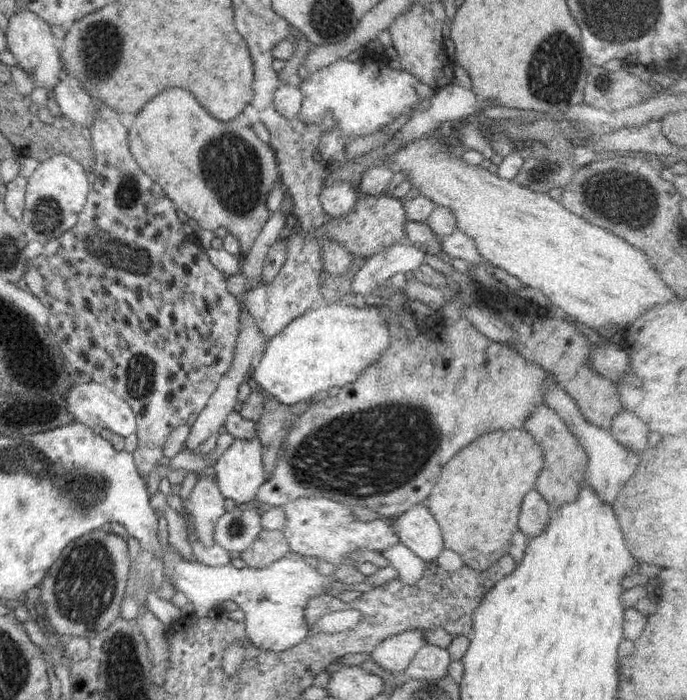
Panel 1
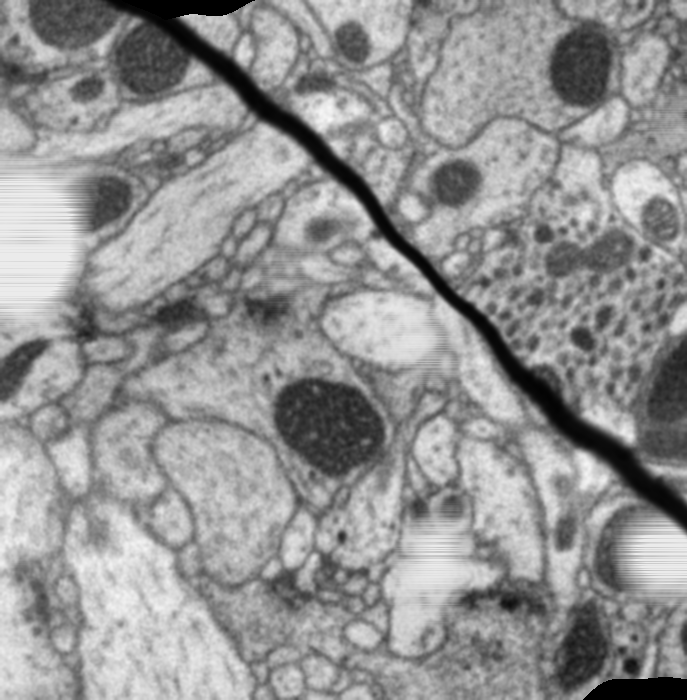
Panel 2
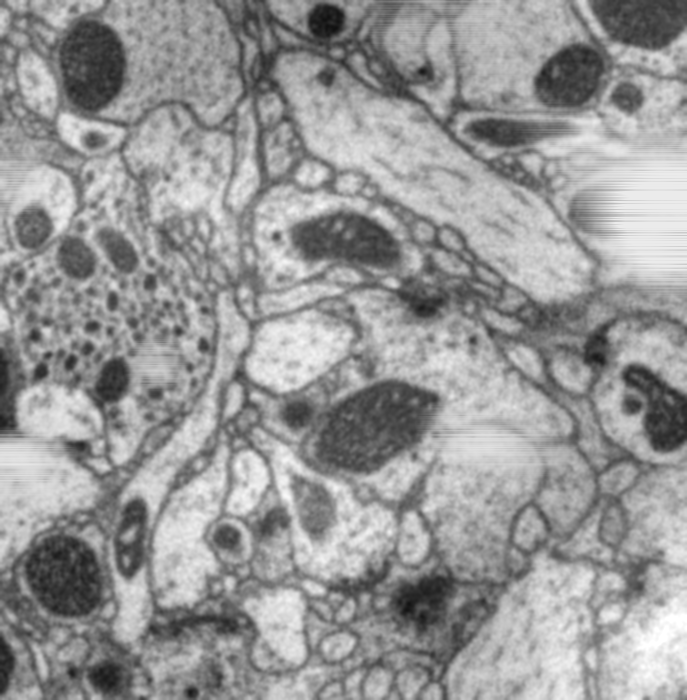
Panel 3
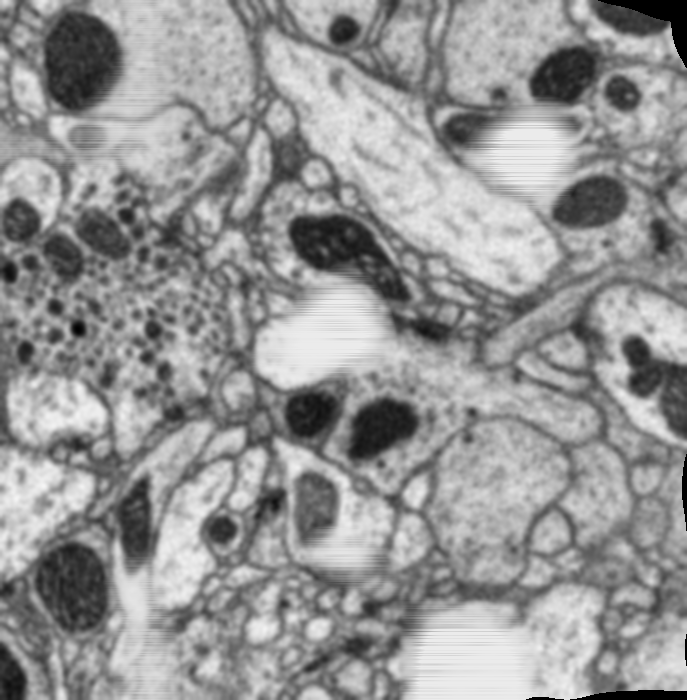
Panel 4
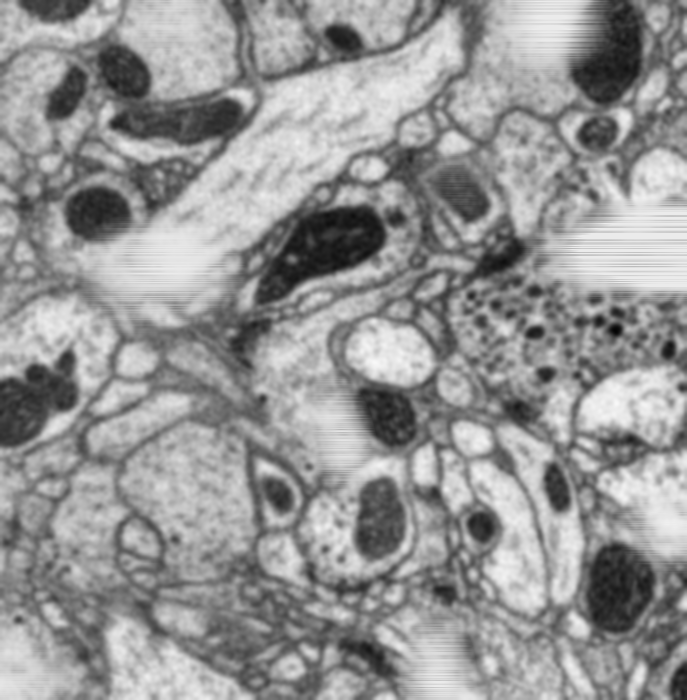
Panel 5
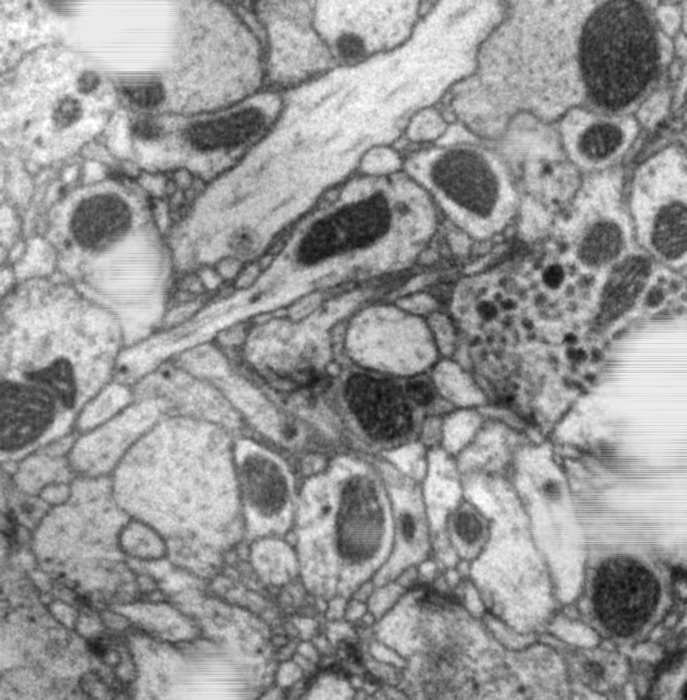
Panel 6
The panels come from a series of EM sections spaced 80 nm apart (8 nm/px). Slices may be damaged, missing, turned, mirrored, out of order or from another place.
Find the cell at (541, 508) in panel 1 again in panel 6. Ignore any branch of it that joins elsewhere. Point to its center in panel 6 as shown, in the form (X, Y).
(140, 542)

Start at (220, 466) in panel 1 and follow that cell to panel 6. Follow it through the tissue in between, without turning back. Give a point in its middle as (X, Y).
(443, 491)

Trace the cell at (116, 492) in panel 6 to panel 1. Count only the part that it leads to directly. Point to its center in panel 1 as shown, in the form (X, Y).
(476, 502)

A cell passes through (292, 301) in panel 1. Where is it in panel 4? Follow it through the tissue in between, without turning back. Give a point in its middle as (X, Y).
(307, 241)

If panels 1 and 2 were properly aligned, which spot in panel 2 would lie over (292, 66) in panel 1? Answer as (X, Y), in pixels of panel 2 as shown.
(387, 96)

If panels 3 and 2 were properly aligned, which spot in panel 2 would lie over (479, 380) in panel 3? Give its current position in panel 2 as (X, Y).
(226, 378)

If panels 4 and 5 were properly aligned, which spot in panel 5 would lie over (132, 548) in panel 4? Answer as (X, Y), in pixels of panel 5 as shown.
(560, 545)

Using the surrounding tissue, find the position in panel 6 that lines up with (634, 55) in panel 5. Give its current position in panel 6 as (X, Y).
(645, 56)

